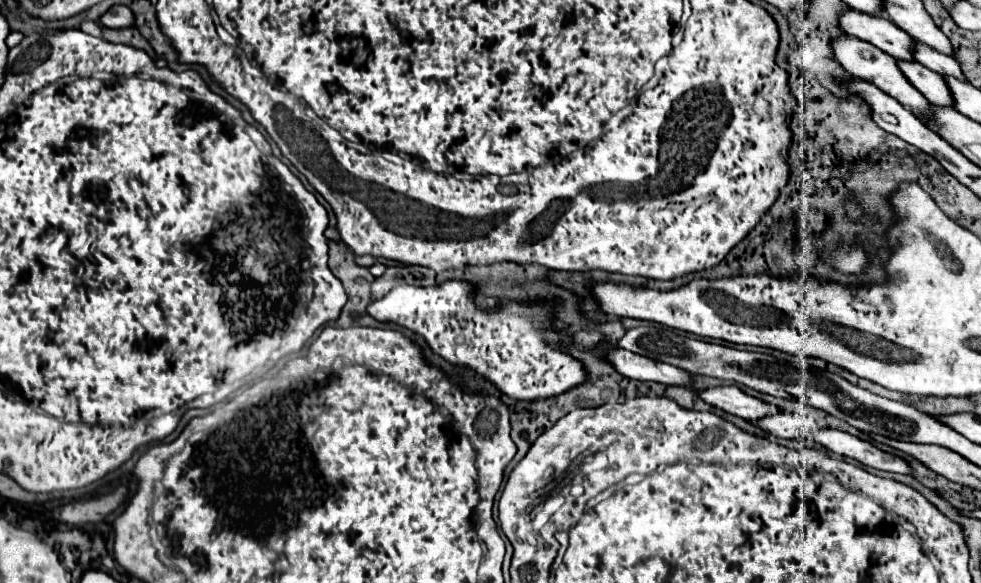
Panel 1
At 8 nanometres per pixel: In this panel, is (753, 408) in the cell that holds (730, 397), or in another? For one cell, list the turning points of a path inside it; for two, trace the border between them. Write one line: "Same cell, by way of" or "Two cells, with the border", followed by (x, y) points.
Same cell, by way of (745, 401)

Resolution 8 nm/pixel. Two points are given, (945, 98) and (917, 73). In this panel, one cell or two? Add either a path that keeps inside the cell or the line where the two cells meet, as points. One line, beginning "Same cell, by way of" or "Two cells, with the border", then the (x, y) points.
Same cell, by way of (920, 82)

